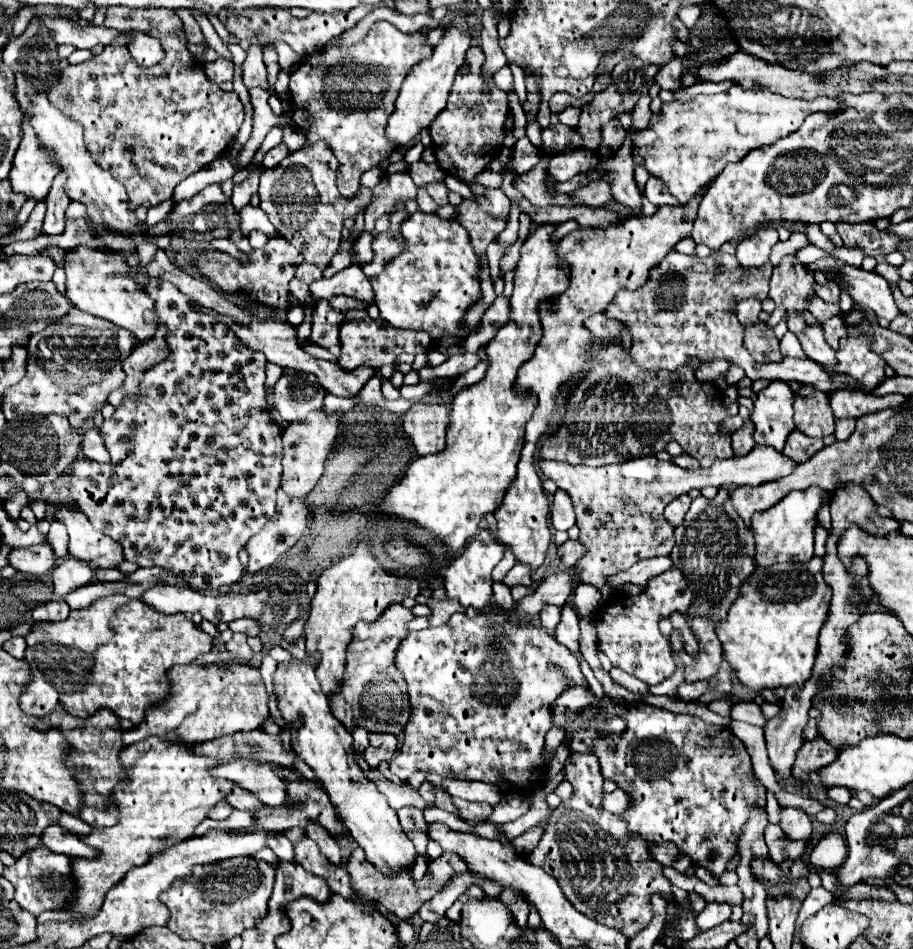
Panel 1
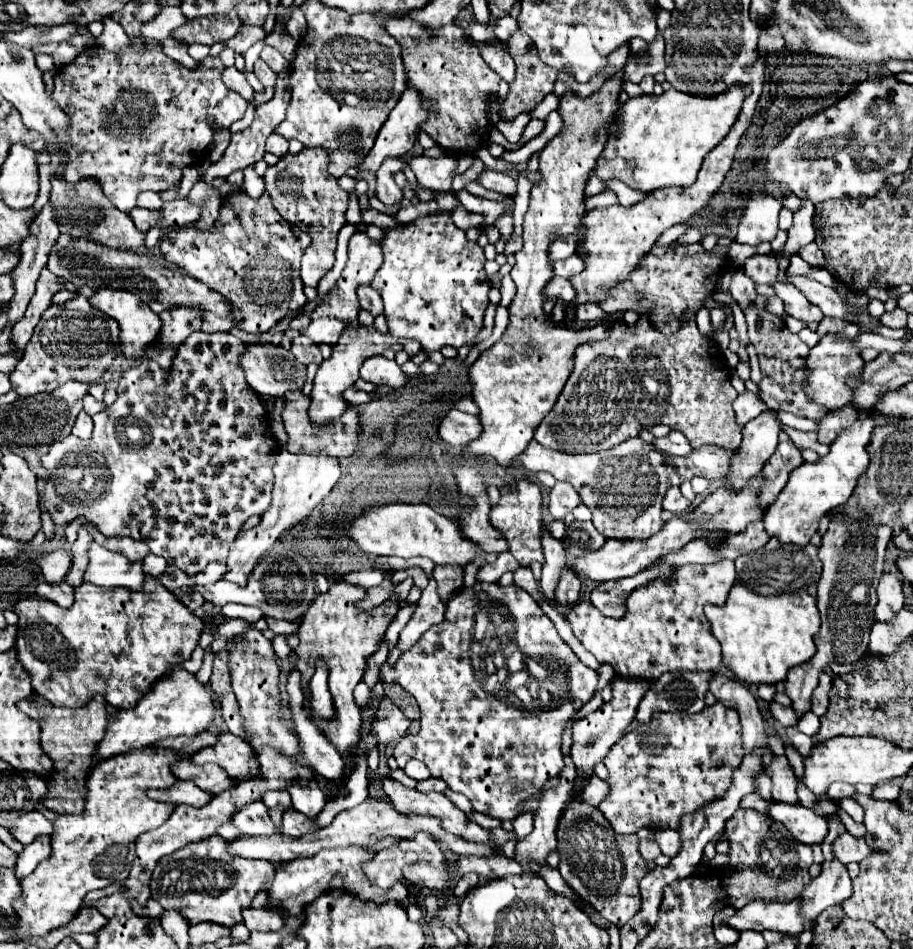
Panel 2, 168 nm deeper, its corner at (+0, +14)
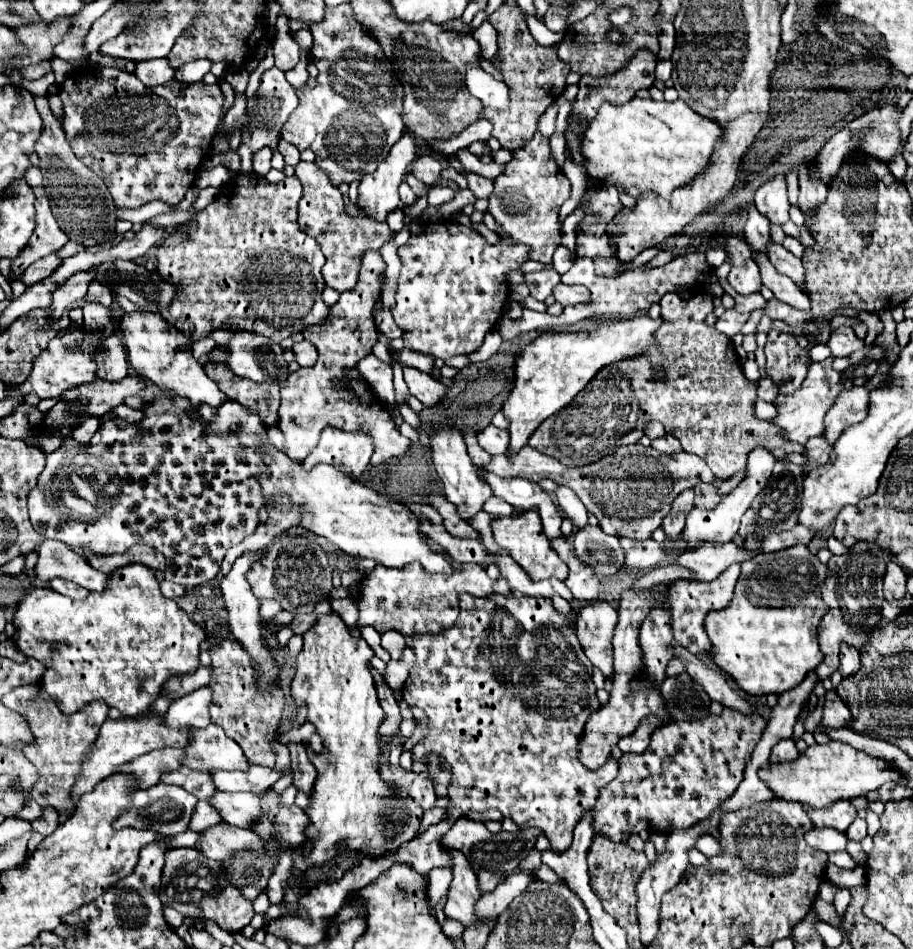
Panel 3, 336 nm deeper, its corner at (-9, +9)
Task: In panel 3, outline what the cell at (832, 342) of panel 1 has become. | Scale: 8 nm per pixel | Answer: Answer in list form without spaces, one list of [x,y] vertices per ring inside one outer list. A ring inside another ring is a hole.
[[[847,325],[839,327],[837,331],[833,331],[831,337],[829,337],[829,341],[827,341],[827,345],[831,347],[833,357],[849,357],[853,351],[865,347],[863,339],[859,339],[859,337],[853,333],[853,329],[847,327]]]

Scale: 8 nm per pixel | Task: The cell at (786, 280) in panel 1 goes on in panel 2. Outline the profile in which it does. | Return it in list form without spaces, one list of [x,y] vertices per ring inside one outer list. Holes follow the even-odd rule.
[[[802,202],[802,208],[794,212],[794,224],[788,230],[788,240],[778,254],[778,260],[786,258],[790,260],[792,254],[798,254],[798,250],[814,240],[814,228],[812,228],[812,214],[814,214],[814,204],[812,202]]]

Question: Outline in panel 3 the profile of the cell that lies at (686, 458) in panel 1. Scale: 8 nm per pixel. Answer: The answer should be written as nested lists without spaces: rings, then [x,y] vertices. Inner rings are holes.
[[[663,435],[663,437],[659,437],[659,439],[653,439],[653,441],[651,441],[651,447],[657,449],[659,453],[669,453],[669,455],[681,451],[679,441],[677,441],[675,437],[671,437],[671,435]]]

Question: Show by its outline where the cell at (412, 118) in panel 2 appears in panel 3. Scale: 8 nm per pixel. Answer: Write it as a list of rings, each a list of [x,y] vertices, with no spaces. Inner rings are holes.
[[[403,135],[403,137],[395,143],[395,147],[391,147],[387,159],[377,167],[377,171],[371,173],[371,175],[365,175],[365,177],[361,179],[357,205],[359,205],[359,209],[361,209],[367,217],[383,223],[383,221],[387,221],[387,215],[399,207],[399,185],[401,185],[403,177],[407,175],[407,167],[415,161],[415,157],[417,157],[415,139],[413,139],[411,135]]]

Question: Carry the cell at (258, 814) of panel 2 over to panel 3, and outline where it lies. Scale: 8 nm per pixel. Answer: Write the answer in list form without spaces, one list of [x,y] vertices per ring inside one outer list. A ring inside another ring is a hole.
[[[217,791],[209,803],[217,809],[223,821],[237,825],[241,829],[249,829],[251,823],[259,821],[259,801],[261,797],[255,793],[223,793]]]

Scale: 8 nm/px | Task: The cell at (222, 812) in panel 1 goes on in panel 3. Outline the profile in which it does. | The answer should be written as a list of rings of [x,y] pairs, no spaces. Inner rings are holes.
[[[157,783],[155,787],[149,787],[149,789],[141,791],[141,795],[137,793],[135,799],[133,799],[133,803],[131,803],[131,807],[119,815],[119,819],[113,823],[113,827],[115,829],[123,829],[123,827],[149,829],[149,827],[155,827],[157,825],[157,833],[159,835],[163,835],[163,837],[177,835],[181,831],[187,831],[189,821],[191,821],[191,815],[193,815],[193,809],[195,809],[195,803],[197,803],[197,797],[191,795],[191,793],[187,793],[185,789],[175,787],[175,785]],[[153,789],[157,789],[157,797],[155,797],[155,791]]]

